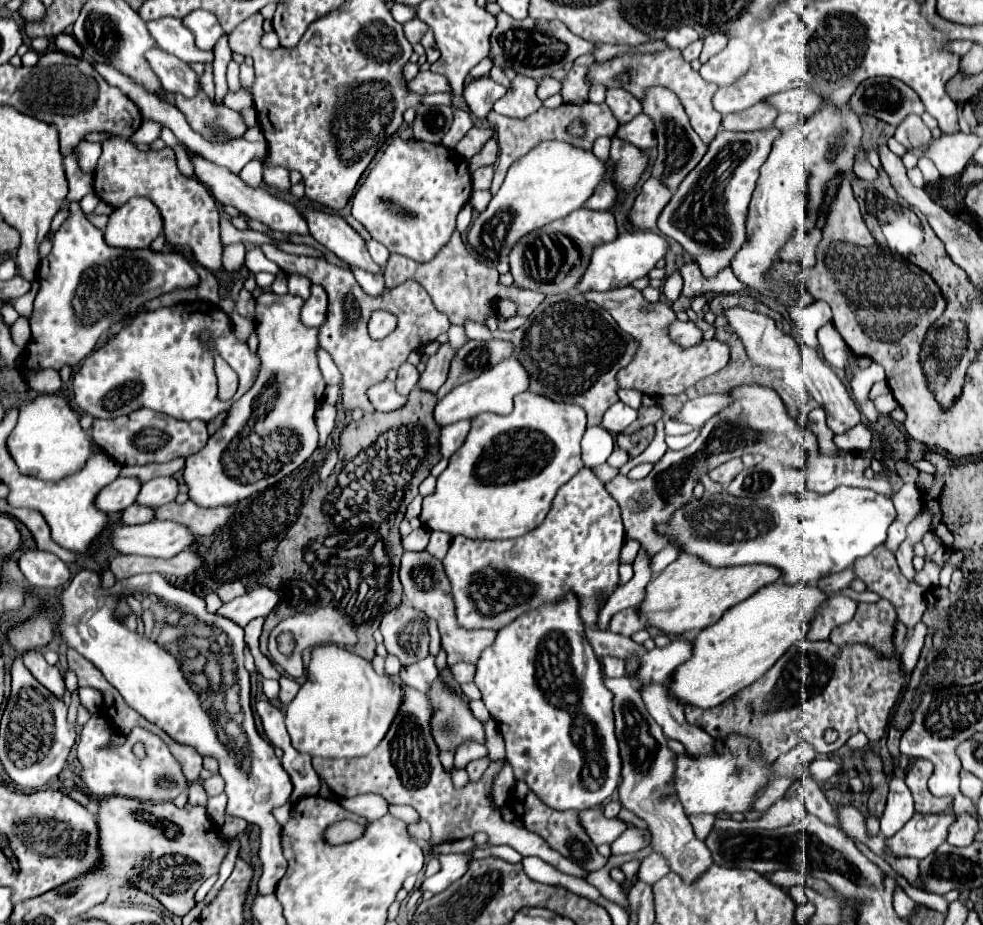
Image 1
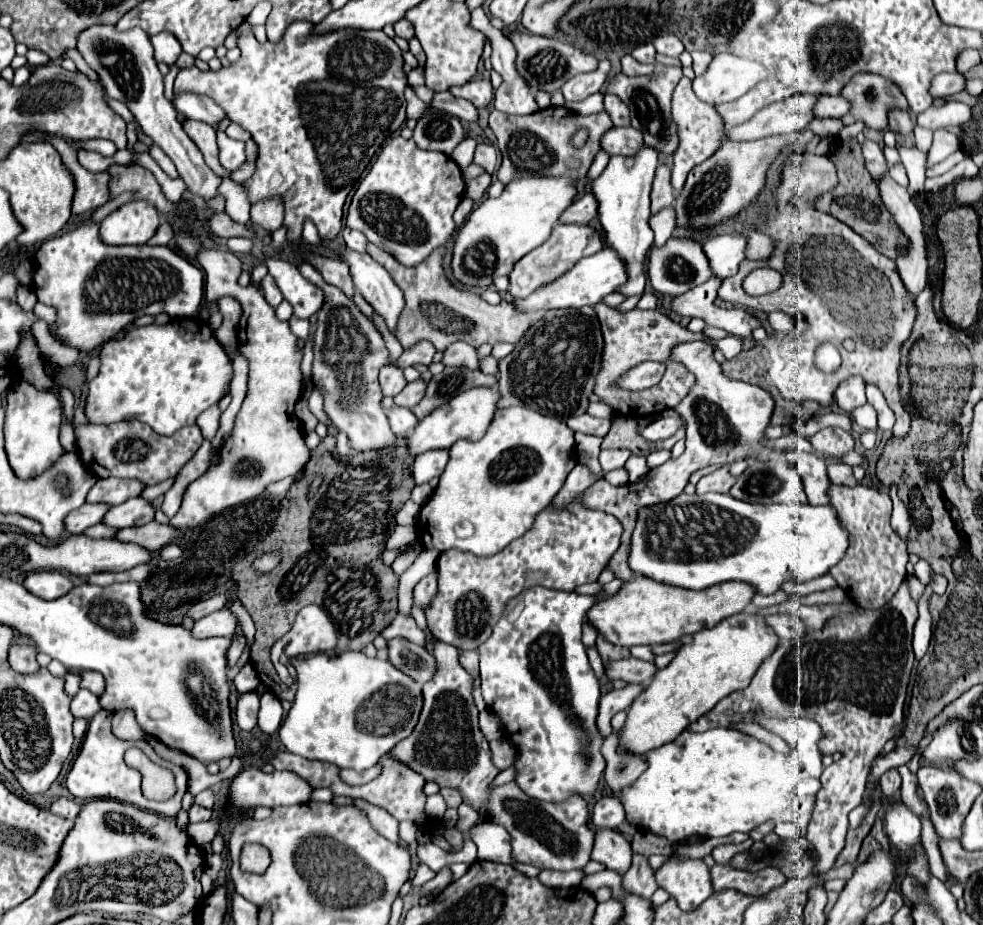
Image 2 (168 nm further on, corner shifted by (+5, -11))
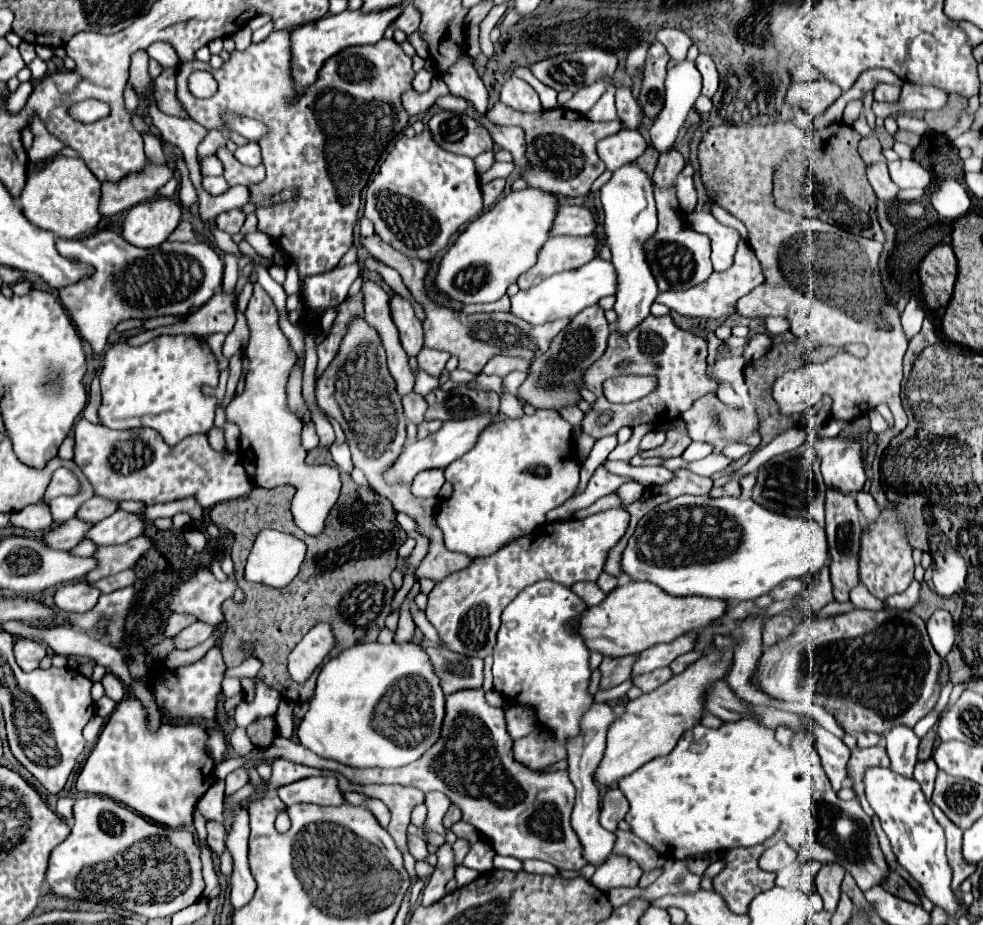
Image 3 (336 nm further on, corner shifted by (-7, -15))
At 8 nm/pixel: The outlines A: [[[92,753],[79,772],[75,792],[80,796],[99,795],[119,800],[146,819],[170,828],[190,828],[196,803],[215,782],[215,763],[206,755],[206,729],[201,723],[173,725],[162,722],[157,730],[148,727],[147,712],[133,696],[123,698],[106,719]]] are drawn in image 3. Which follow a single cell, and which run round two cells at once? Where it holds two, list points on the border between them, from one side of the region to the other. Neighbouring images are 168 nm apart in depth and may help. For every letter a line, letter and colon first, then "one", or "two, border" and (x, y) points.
A: one

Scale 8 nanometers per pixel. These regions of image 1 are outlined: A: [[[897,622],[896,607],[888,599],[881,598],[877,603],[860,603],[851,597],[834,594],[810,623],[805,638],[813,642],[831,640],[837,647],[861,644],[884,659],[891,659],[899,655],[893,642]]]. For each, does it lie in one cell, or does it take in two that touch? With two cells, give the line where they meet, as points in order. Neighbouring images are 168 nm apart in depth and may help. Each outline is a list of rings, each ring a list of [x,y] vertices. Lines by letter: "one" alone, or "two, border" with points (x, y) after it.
A: two, border (858, 602), (852, 617), (844, 624), (837, 626), (829, 634), (830, 639)

